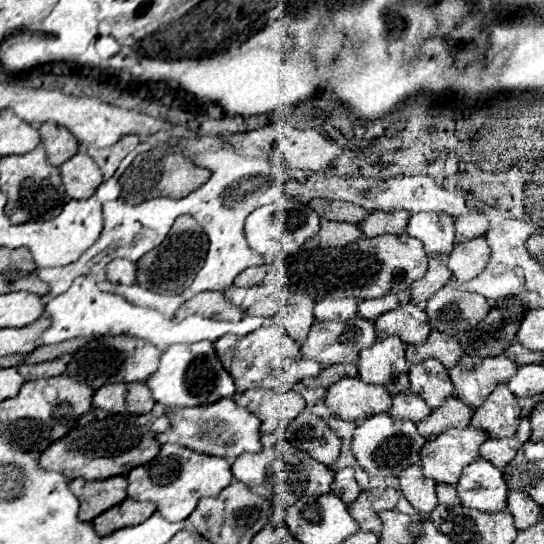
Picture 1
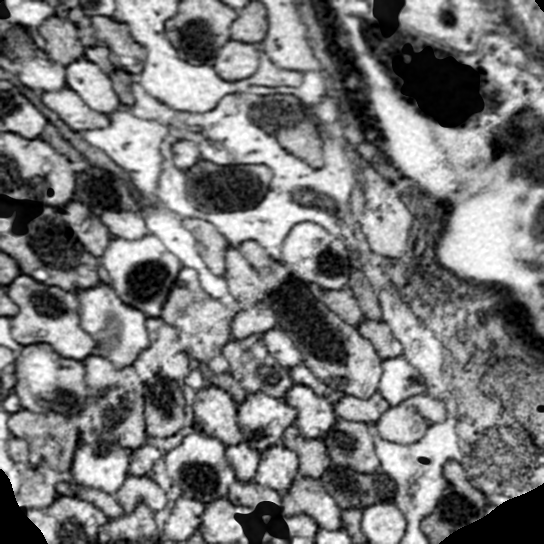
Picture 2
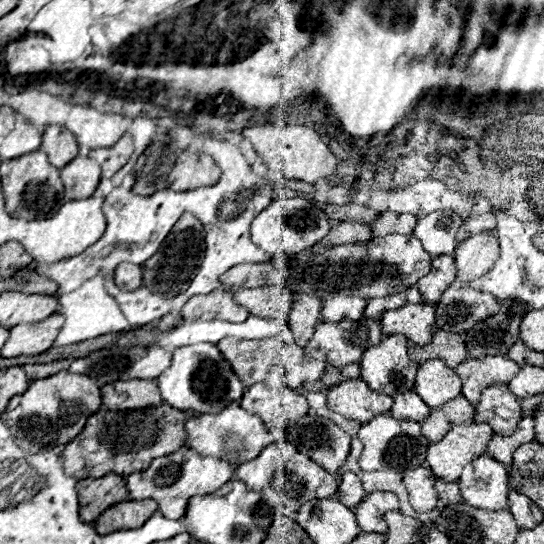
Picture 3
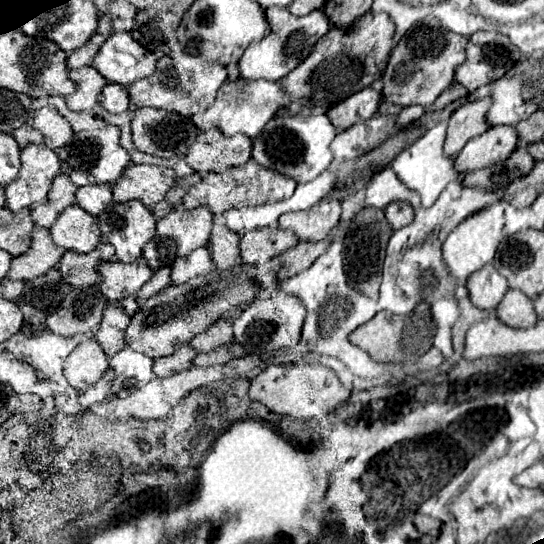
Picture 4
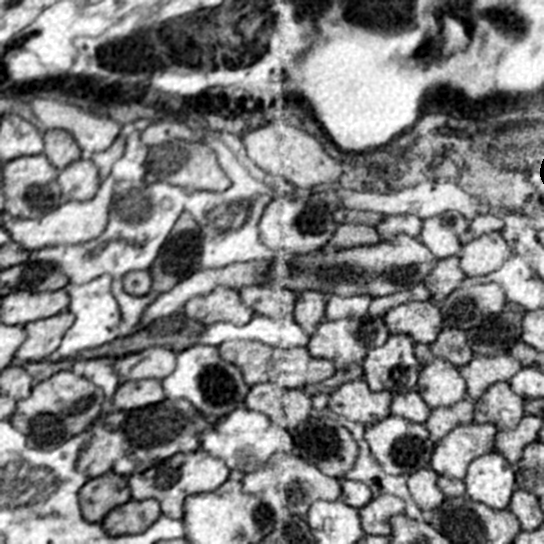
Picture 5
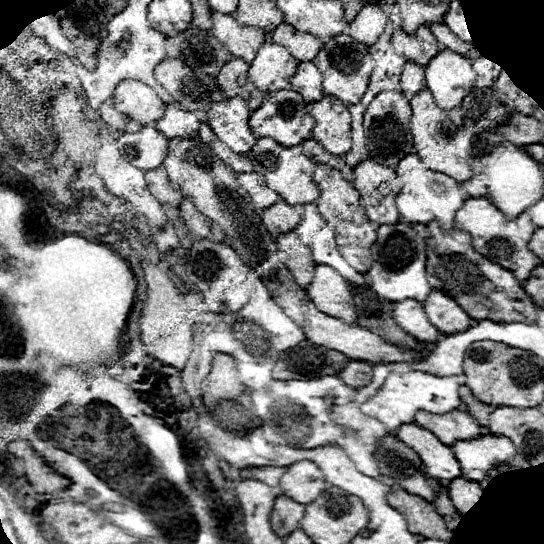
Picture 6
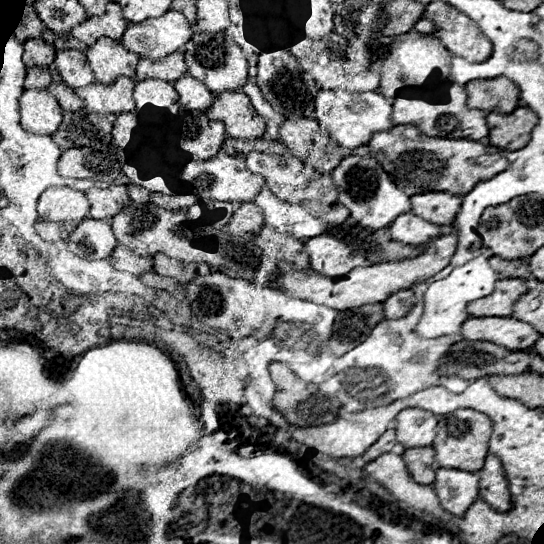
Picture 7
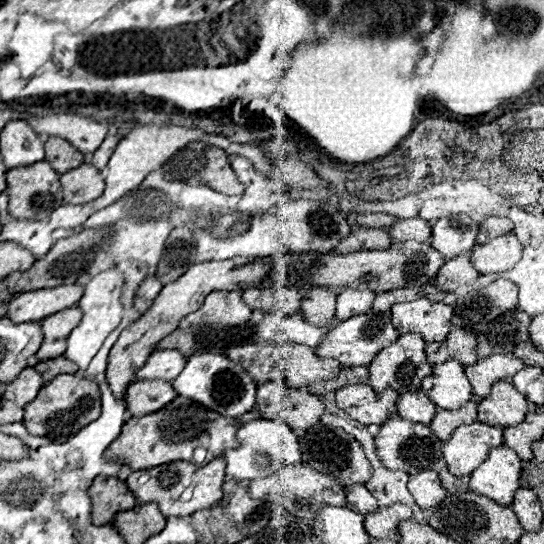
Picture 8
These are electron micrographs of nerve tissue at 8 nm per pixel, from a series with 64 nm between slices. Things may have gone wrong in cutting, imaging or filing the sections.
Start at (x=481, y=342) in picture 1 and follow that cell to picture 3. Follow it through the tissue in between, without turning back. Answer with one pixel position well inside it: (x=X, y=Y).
(x=497, y=335)

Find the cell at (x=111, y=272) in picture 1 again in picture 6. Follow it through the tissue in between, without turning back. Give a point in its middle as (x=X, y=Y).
(x=358, y=373)

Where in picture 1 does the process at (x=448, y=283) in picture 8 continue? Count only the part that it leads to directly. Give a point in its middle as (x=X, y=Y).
(x=439, y=276)

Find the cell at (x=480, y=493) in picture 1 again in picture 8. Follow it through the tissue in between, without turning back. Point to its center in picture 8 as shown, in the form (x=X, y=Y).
(x=499, y=477)

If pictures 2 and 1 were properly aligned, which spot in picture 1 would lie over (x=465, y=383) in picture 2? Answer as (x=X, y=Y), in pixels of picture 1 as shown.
(x=475, y=181)

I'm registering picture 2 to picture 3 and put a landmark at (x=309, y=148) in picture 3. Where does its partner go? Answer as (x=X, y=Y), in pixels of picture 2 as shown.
(x=394, y=229)

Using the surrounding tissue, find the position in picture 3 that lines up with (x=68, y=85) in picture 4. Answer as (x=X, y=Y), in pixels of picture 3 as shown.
(x=392, y=521)

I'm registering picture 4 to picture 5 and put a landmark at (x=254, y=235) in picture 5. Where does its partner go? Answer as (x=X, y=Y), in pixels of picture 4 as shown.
(x=302, y=300)

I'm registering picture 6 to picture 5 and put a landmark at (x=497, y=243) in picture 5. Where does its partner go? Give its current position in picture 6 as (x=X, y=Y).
(x=124, y=100)

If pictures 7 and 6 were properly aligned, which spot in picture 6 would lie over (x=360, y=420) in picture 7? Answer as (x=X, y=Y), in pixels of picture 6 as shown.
(x=262, y=444)

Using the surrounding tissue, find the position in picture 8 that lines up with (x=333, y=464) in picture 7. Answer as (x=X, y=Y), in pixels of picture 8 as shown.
(x=142, y=118)

